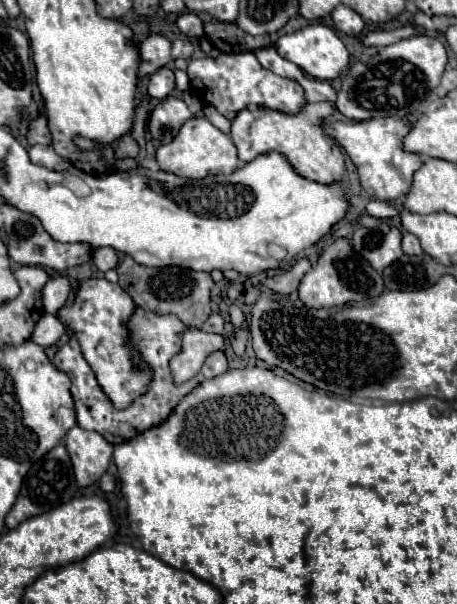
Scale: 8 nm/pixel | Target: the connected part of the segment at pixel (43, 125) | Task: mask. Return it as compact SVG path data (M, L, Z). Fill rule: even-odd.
M37 114L35 118L29 120L29 132L27 132L27 144L49 144L51 142L51 132L47 128L47 116Z

